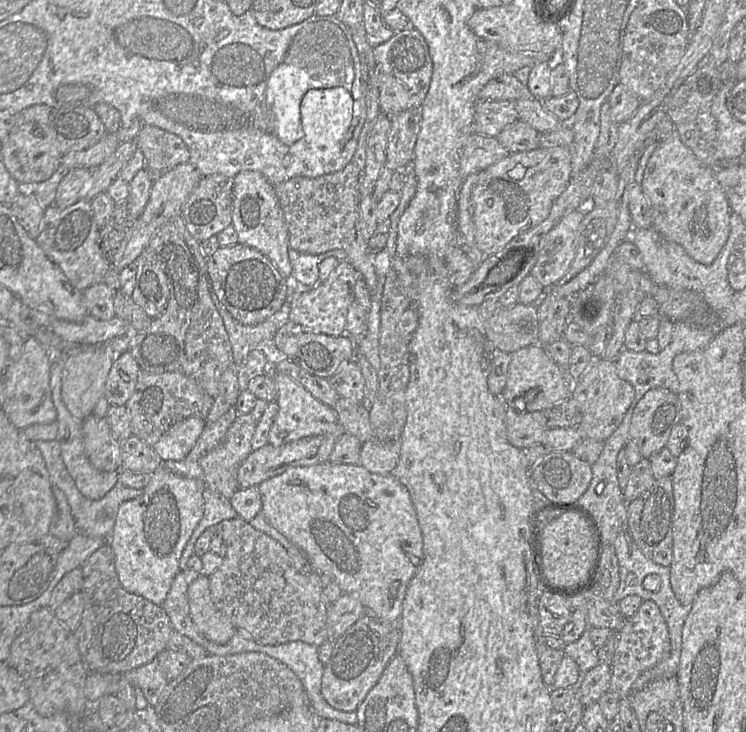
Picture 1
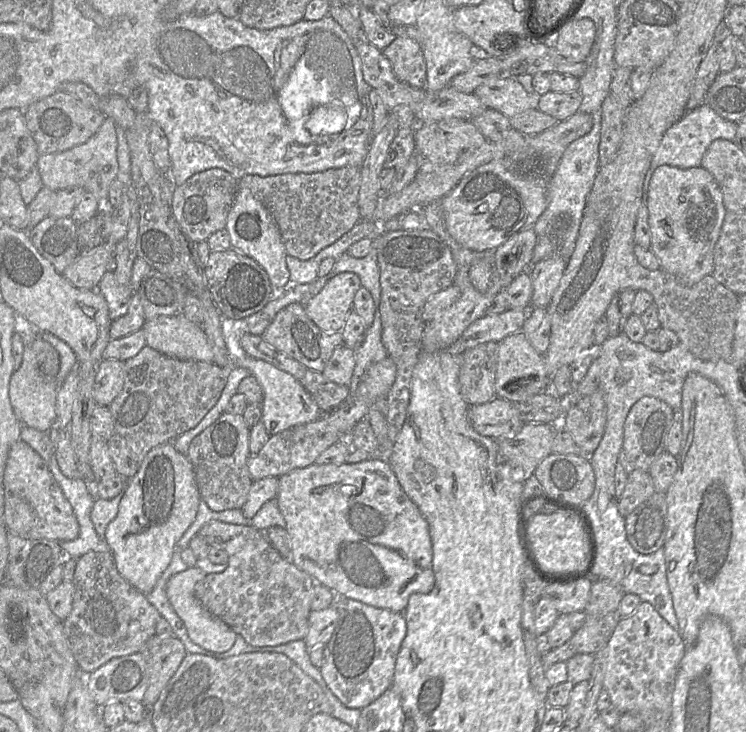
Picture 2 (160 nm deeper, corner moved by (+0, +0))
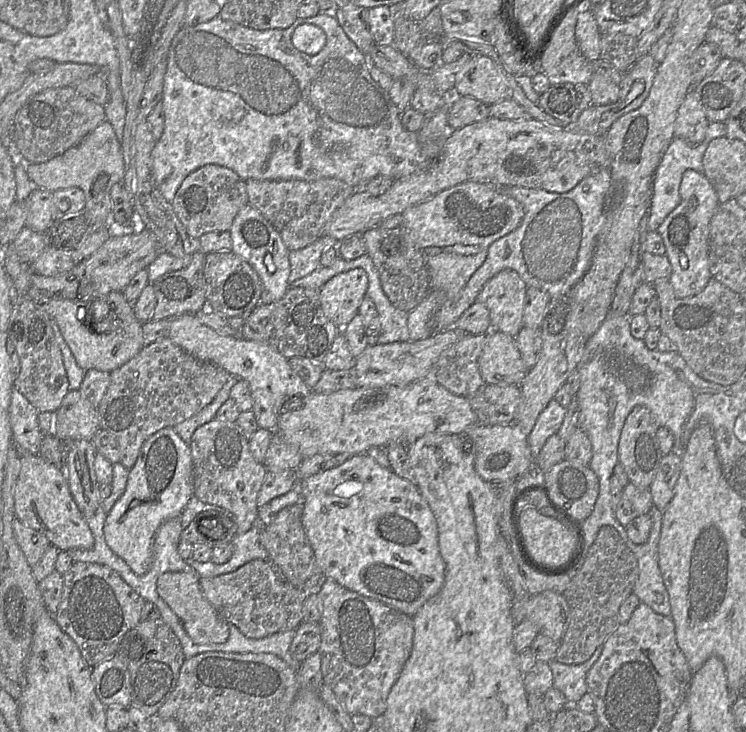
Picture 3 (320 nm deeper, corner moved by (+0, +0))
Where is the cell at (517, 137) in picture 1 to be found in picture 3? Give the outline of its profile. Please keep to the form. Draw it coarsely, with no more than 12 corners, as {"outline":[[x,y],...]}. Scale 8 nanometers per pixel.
{"outline":[[450,95],[448,125],[456,130],[489,118],[489,106]]}

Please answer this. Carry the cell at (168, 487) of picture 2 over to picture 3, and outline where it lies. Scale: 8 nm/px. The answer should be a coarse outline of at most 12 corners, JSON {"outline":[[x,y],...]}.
{"outline":[[165,427],[141,446],[104,538],[137,575],[194,495],[191,449]]}

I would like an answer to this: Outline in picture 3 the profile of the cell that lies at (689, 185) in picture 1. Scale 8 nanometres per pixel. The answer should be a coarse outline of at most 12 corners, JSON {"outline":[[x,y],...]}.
{"outline":[[687,169],[657,228],[679,298],[702,291],[718,196]]}

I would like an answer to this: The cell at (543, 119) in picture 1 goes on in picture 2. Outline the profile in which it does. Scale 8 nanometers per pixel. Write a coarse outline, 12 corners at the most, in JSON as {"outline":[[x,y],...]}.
{"outline":[[489,76],[473,93],[511,118],[537,108],[515,77]]}

